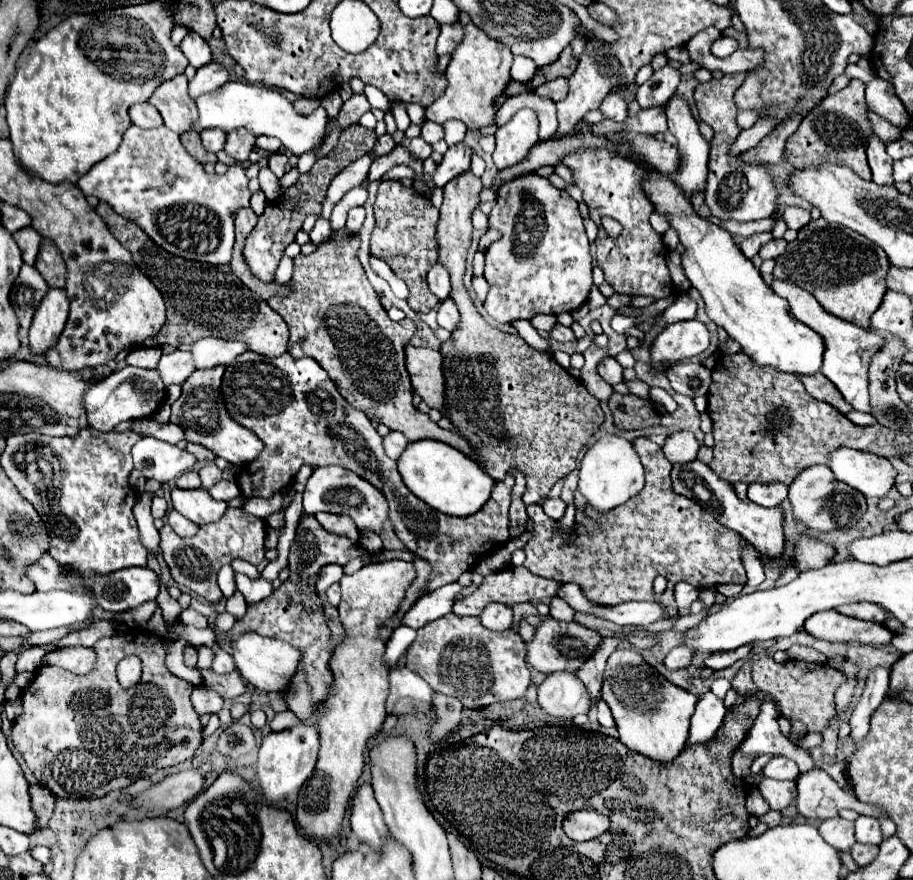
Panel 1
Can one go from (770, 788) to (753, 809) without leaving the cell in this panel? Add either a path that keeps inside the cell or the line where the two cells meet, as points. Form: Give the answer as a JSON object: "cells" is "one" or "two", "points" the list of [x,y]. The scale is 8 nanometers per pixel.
{"cells":"two","points":[[756,789],[759,790],[759,792],[762,794],[762,797],[764,797],[764,799],[768,802],[768,805],[771,808]]}

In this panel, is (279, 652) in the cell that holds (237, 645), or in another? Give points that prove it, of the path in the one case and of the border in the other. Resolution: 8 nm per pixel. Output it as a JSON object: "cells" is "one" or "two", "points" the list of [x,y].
{"cells":"one","points":[[258,645]]}

